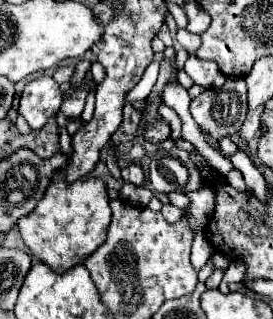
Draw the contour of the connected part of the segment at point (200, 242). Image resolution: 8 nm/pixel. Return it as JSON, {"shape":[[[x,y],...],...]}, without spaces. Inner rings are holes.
{"shape":[[[197,233],[193,237],[193,247],[191,247],[191,263],[193,263],[193,267],[199,271],[209,261],[211,253],[213,253],[213,245],[207,239],[207,235],[205,233]]]}

